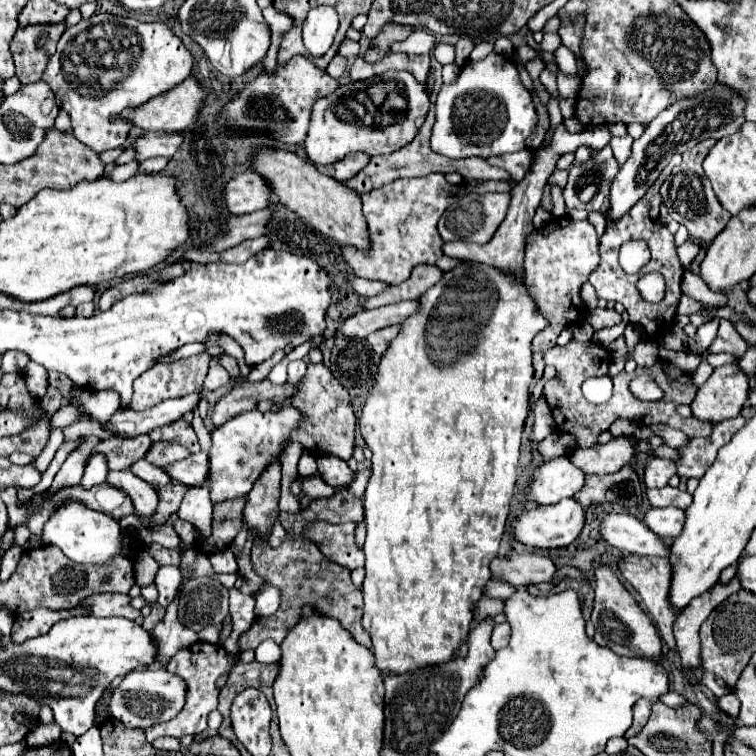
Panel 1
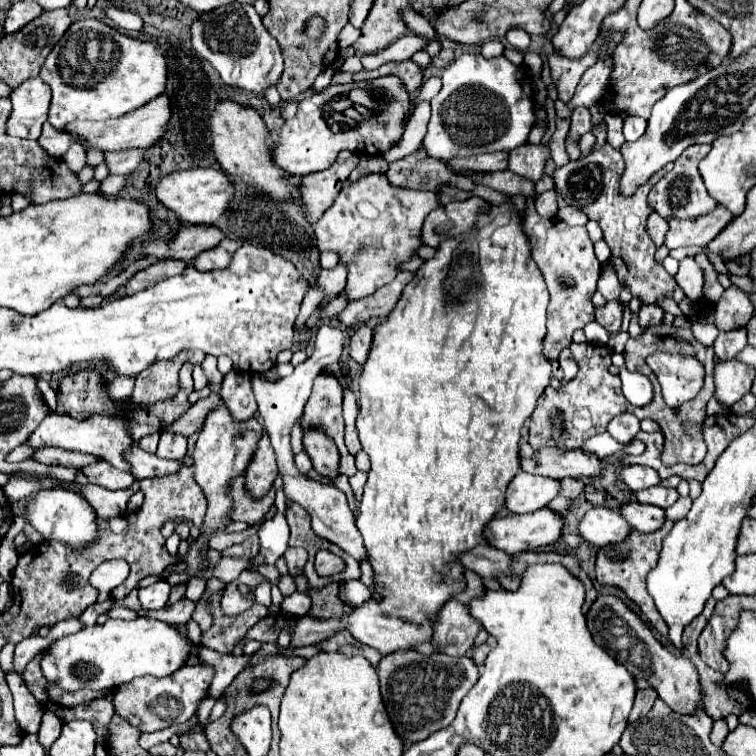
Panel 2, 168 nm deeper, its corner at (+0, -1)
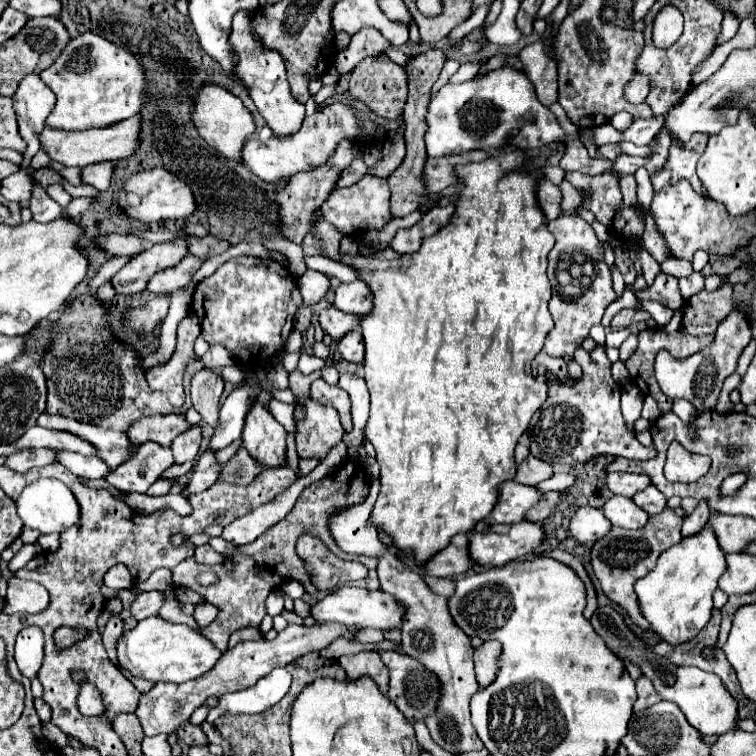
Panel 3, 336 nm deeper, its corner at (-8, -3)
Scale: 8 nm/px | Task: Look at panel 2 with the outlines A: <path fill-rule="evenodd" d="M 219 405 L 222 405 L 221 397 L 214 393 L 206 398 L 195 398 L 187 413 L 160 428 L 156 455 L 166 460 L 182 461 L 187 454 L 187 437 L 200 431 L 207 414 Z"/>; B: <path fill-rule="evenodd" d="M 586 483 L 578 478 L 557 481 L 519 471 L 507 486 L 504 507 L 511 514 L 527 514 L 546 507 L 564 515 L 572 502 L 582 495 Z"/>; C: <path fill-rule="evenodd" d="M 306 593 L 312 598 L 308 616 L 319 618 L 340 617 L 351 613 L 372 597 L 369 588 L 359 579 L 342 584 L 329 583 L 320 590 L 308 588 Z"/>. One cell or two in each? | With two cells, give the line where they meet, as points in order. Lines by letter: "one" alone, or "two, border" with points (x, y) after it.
A: two, border (161, 432), (166, 430), (182, 433), (186, 437)
B: two, border (560, 481), (560, 487), (556, 496), (546, 507)
C: two, border (340, 584), (338, 587), (338, 598), (352, 610)

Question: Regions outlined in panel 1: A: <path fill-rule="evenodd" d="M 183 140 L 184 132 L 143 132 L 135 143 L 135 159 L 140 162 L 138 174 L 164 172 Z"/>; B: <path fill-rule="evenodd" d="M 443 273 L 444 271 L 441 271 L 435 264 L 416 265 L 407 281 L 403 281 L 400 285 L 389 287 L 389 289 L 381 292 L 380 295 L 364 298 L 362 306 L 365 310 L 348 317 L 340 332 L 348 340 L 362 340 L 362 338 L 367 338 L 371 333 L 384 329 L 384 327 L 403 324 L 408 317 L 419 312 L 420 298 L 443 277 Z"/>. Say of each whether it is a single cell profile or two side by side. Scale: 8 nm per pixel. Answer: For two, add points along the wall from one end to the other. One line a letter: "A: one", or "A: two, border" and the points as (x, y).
A: two, border (169, 158), (156, 155), (143, 159), (140, 162)
B: two, border (419, 300), (398, 300), (365, 310)

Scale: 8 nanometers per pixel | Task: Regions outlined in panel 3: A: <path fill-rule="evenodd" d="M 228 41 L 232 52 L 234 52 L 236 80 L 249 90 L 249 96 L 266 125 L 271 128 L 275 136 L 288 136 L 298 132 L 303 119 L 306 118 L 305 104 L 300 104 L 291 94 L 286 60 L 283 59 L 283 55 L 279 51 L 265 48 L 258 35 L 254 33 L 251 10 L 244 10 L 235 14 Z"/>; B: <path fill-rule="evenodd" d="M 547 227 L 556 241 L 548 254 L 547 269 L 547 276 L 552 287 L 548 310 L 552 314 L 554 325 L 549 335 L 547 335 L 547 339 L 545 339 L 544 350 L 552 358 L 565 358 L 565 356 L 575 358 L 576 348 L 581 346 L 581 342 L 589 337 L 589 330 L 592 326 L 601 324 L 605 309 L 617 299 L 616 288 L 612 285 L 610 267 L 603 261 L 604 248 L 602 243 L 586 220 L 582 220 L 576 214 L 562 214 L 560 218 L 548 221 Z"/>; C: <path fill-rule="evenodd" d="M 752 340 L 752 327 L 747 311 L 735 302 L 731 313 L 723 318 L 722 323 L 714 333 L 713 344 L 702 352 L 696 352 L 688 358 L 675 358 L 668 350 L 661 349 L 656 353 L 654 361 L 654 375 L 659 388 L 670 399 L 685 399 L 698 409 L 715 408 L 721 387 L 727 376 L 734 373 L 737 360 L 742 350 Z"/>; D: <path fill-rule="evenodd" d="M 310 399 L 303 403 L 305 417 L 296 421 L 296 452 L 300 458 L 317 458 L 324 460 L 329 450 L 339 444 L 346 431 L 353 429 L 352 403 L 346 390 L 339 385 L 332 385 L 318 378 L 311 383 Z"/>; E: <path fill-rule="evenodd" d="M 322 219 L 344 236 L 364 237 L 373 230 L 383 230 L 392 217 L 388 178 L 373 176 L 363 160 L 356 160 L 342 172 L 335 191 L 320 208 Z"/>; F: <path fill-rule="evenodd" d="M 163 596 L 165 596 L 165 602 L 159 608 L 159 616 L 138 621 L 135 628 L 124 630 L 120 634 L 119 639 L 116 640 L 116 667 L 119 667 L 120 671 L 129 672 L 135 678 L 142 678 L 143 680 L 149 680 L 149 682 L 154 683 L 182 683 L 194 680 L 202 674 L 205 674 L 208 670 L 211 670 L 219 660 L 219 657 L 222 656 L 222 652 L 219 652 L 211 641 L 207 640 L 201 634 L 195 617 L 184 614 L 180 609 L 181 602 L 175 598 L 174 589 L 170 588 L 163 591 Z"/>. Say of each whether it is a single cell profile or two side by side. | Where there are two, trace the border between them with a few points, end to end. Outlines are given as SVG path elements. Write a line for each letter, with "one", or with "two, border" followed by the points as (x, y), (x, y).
A: one
B: one
C: one
D: two, border (310, 399), (312, 398), (323, 405), (331, 406), (338, 413), (339, 421), (346, 430)
E: two, border (369, 173), (351, 185), (337, 187)
F: two, border (159, 616), (172, 623), (184, 623), (199, 630)

